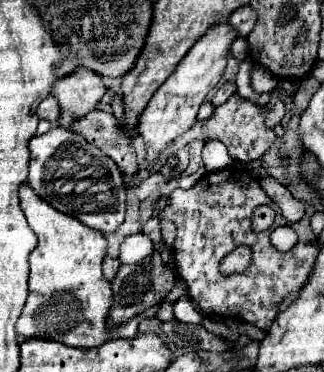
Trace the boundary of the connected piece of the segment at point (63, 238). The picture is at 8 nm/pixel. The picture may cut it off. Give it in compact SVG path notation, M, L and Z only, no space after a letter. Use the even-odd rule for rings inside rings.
M27 183L21 185L19 199L39 243L29 255L29 297L17 319L17 333L27 339L53 339L71 347L95 347L115 337L135 337L145 313L119 327L117 333L107 333L105 329L107 311L111 307L111 285L101 273L101 261L107 255L105 237L79 223L75 217L57 211Z

